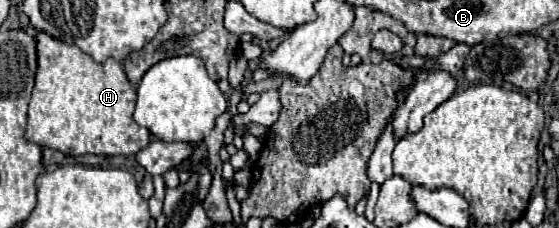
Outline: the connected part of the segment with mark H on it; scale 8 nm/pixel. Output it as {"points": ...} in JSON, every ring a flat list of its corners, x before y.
{"points":[[32,32,32,34,36,36,36,48,38,48,38,72,28,108,26,140,46,148,60,150,70,156,80,156,80,154,136,156,138,150,142,150,142,146,150,144,150,130,138,126,132,118,136,104,136,88,126,78,122,62,108,58,104,64,98,64,88,54,82,54,78,46,66,46,44,32]]}

